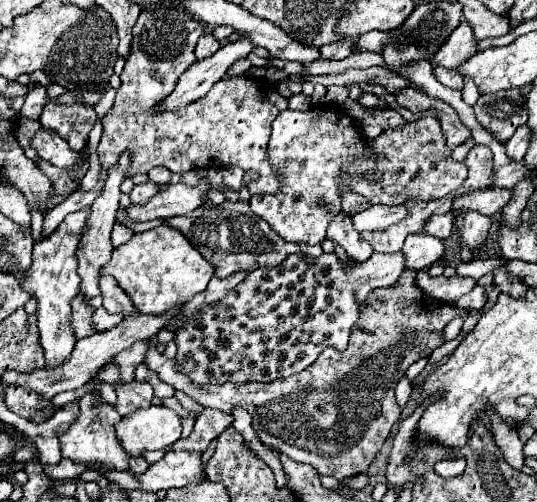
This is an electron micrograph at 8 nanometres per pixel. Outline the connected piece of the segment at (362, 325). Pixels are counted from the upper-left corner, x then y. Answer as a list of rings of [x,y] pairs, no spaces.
[[[404,272],[400,280],[390,288],[378,288],[368,294],[366,302],[360,306],[360,316],[352,328],[348,348],[344,352],[330,352],[326,348],[316,362],[310,364],[310,368],[304,368],[302,372],[286,378],[278,378],[274,382],[248,382],[248,384],[234,384],[226,382],[220,386],[200,386],[194,384],[184,372],[176,368],[174,358],[166,358],[156,350],[156,342],[148,340],[148,350],[144,364],[160,374],[160,380],[174,386],[176,390],[182,390],[192,400],[202,404],[204,408],[216,408],[222,412],[230,412],[230,408],[240,406],[252,416],[252,428],[256,430],[258,438],[270,446],[284,452],[288,458],[296,462],[312,464],[320,474],[334,476],[336,480],[346,480],[358,472],[366,472],[372,464],[374,456],[382,448],[384,440],[388,438],[392,424],[400,416],[400,406],[394,398],[394,384],[400,380],[404,370],[416,362],[418,358],[430,356],[434,348],[442,344],[442,330],[454,316],[466,316],[466,310],[460,310],[456,306],[438,302],[430,296],[426,296],[416,284],[414,274]]]

